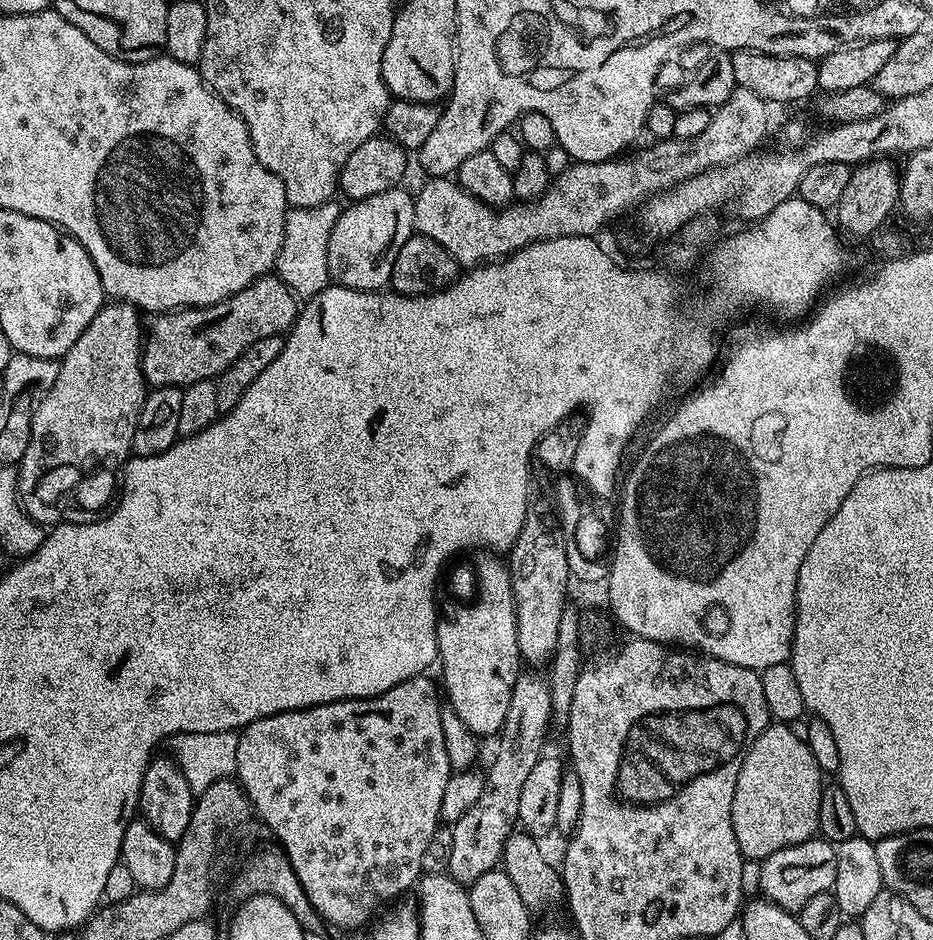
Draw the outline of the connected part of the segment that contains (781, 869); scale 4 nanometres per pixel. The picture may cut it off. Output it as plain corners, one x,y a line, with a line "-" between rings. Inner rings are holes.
813,838
770,854
759,868
760,888
764,891
761,893
775,902
779,908
796,914
802,906
806,906
806,902
810,902
810,898
814,898
814,894
831,892
834,878
838,874
836,845
823,838

